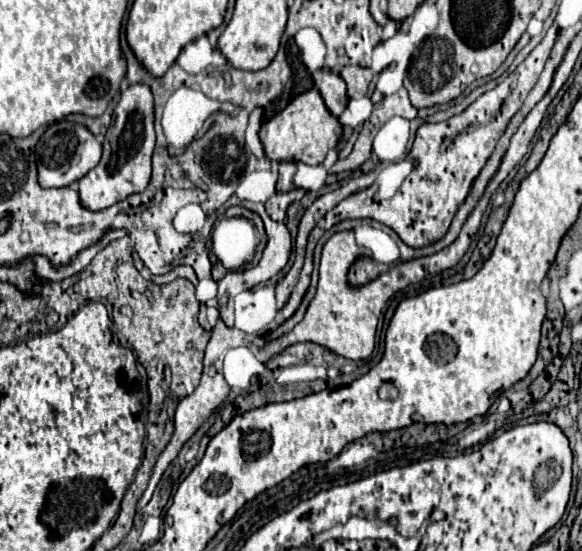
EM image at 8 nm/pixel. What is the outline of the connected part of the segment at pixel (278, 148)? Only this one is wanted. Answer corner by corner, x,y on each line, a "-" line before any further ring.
317,90
303,92
297,96
281,114
273,116
259,130
259,138
269,160
279,162
303,162
303,164
321,164
329,150
333,150
341,138
341,124
327,110
321,94

